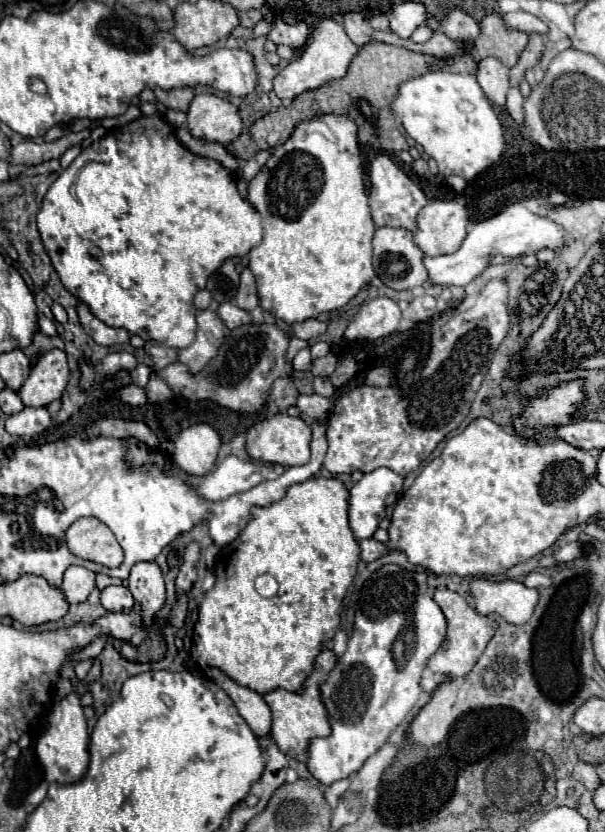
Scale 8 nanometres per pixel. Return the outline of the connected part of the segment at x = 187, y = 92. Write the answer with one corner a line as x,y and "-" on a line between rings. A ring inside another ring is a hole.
155,87
153,93
155,93
157,101
163,103
165,107
181,109
181,111
187,111
187,107
193,99
193,89
191,87
181,87
181,89
171,89
171,91
163,91
163,89

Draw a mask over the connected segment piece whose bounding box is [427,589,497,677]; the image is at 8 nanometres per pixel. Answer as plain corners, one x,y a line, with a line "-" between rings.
449,589
435,591
433,599
441,607
441,611
447,619
447,641
443,641
441,649
427,661
427,667
433,673
441,673
441,675
449,675
449,677
465,677
473,669
475,661
481,657
489,639
493,637
497,623
491,621
489,617
477,615
475,609
469,607
467,601
459,593
453,593

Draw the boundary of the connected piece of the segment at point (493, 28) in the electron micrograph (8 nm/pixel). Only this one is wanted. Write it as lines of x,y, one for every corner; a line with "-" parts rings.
499,13
483,17
479,25
481,25
481,35
475,39
473,45
467,45
467,51
473,55
473,59
481,61
483,57
493,55
503,65
513,67
519,59
519,53
527,45
527,33
507,29

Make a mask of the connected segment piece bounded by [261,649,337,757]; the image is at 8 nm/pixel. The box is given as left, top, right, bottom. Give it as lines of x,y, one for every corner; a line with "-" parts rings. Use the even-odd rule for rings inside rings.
323,649
317,659
315,659
315,667
311,671
311,675
305,679
303,689
299,693
291,693
285,689
273,689
269,693
263,693
261,697
265,699
265,703
271,709
273,715
273,725
271,725
271,739
279,745
279,749
289,755
289,757
297,757
303,755
307,751
307,745
313,737
327,737
331,733
329,721
327,721
327,713
323,709
323,703
319,701
319,685
327,679
327,673
335,667
335,653
329,649

